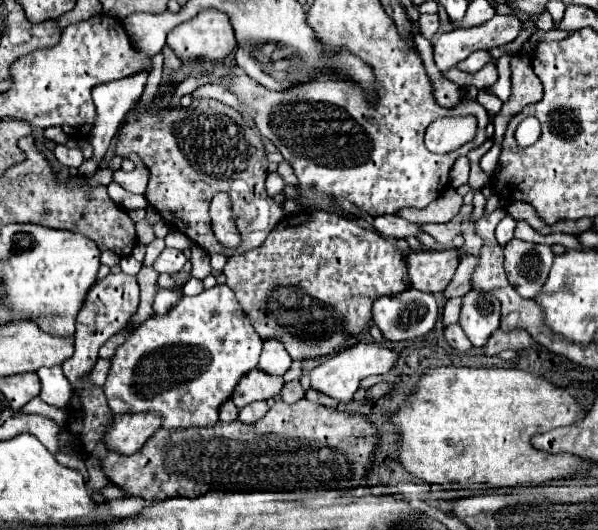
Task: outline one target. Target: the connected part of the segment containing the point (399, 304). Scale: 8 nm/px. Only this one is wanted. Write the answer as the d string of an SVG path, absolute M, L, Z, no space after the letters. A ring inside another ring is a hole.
M408 288L394 298L378 298L372 306L374 324L382 330L386 340L412 340L428 334L438 320L438 304L430 292Z

